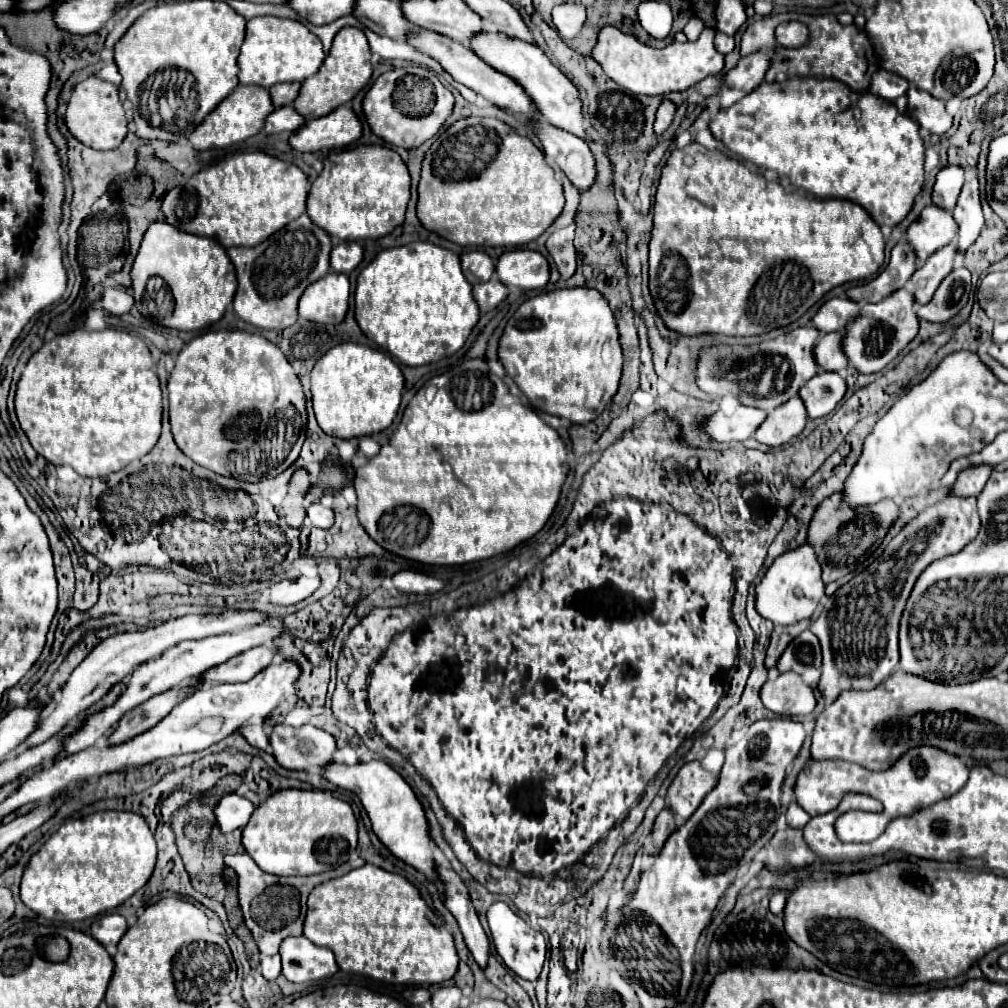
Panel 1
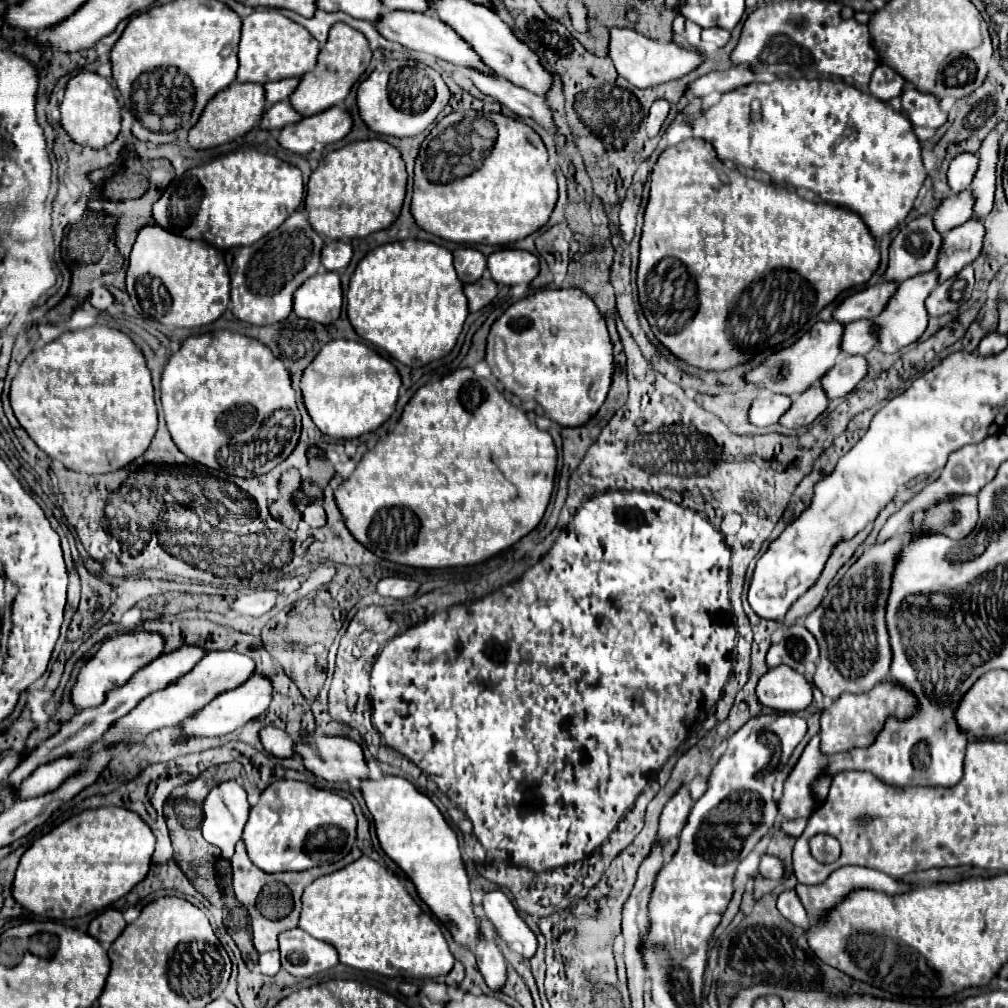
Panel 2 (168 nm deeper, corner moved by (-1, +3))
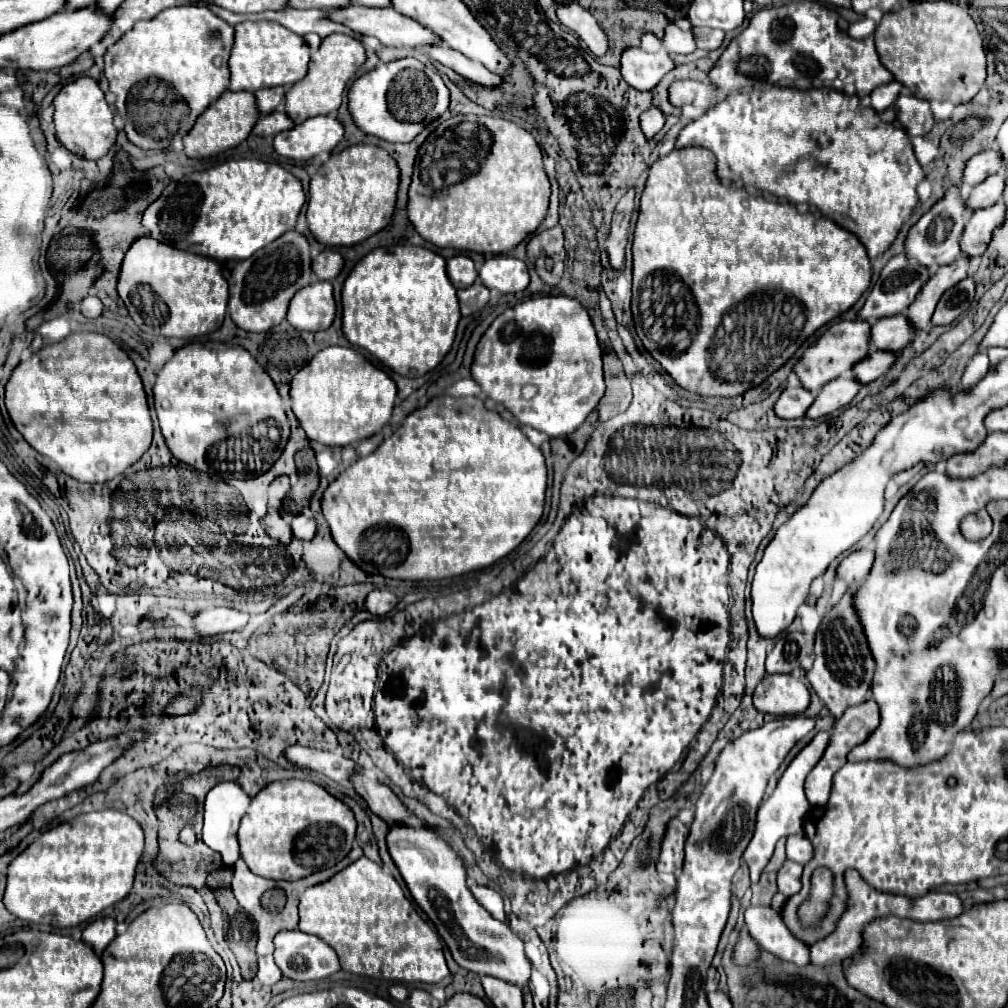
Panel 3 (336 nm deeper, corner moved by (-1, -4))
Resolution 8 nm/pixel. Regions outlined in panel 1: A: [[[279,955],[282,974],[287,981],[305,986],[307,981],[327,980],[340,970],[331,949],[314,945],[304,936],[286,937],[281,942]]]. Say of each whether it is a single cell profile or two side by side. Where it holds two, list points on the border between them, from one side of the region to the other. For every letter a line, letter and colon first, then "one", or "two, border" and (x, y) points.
A: one

